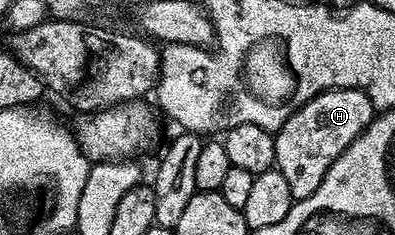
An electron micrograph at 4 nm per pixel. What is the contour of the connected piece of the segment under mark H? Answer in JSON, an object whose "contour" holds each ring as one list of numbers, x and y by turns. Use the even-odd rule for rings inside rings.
{"contour":[[331,88,329,92,319,92,288,115,286,122,274,134,276,137,274,168,282,174,282,178,286,178,293,201,310,198,310,194,314,194,314,190,322,186,322,178,326,178,326,170,330,170,330,166,334,166,334,162,348,149,350,142,354,142,354,138,358,138,364,133,366,126,370,126,373,115,374,109,370,98,362,90,353,88]]}

